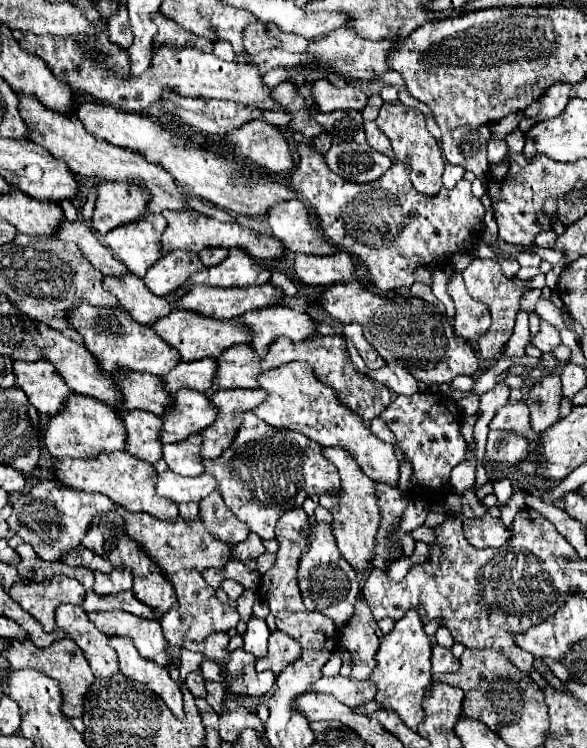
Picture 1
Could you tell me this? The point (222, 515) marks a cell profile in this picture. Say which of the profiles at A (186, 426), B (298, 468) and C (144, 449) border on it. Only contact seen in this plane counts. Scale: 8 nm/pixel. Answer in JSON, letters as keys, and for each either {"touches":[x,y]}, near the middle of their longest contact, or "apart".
{"A":"apart","B":{"touches":[233,512]},"C":"apart"}

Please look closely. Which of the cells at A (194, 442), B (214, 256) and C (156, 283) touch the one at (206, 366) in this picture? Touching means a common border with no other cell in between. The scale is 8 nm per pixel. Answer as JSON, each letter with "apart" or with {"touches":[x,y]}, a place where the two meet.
{"A":"apart","B":"apart","C":"apart"}

